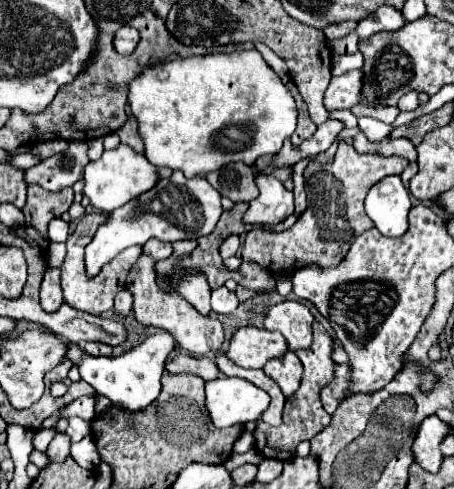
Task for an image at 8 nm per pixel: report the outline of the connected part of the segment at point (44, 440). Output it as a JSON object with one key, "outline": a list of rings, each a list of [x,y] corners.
{"outline":[[[39,429],[39,431],[35,431],[35,435],[33,435],[33,445],[35,445],[35,449],[37,449],[37,451],[45,451],[47,445],[51,443],[51,439],[53,439],[55,435],[57,435],[57,433],[55,433],[53,429]]]}

